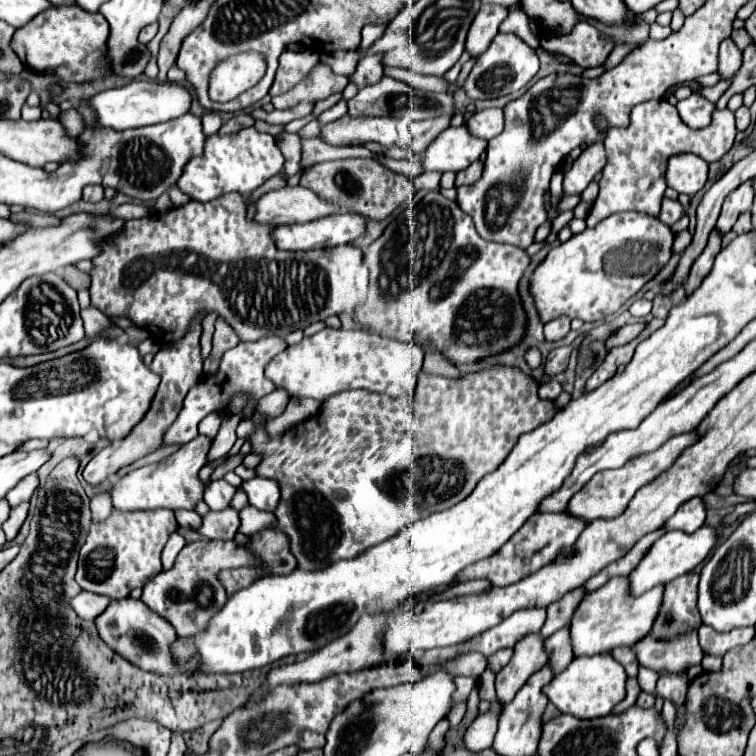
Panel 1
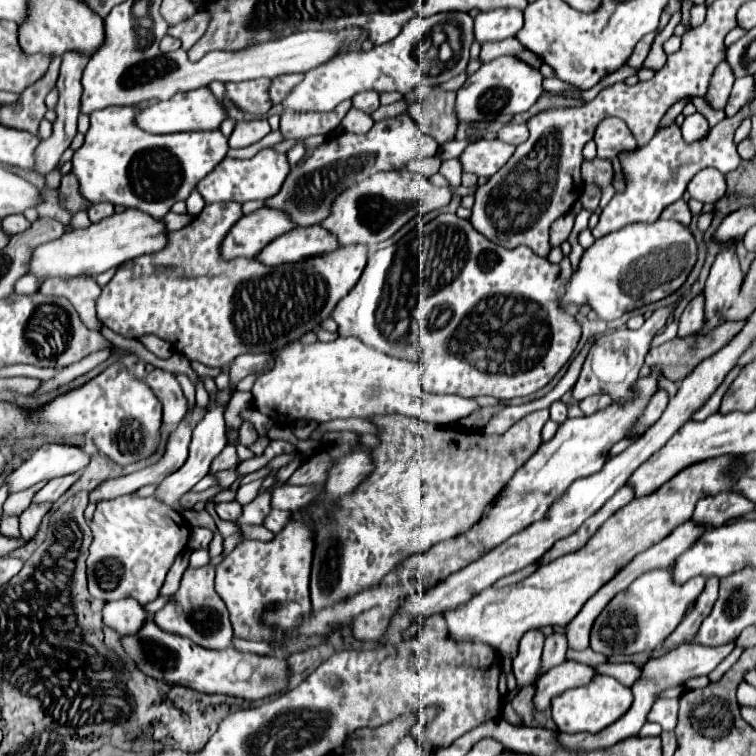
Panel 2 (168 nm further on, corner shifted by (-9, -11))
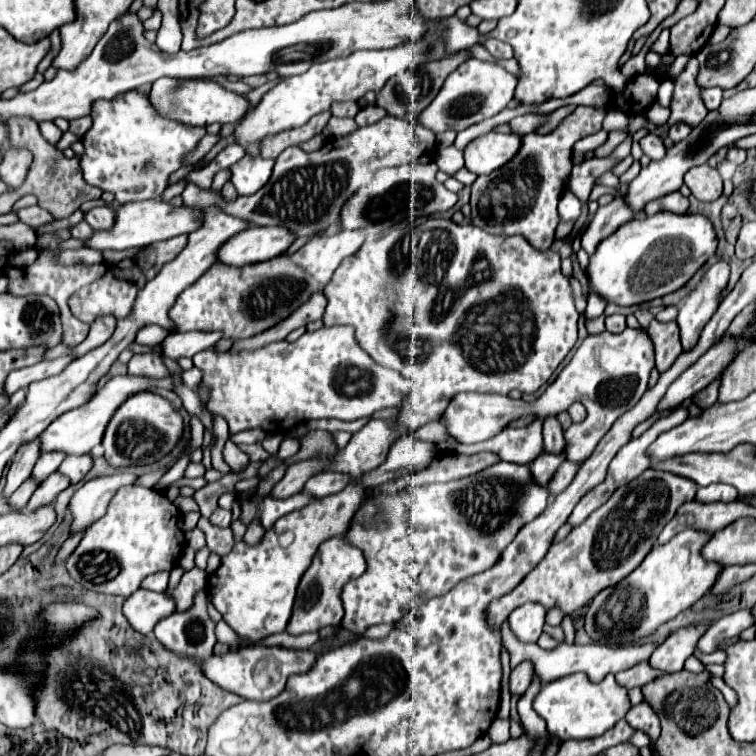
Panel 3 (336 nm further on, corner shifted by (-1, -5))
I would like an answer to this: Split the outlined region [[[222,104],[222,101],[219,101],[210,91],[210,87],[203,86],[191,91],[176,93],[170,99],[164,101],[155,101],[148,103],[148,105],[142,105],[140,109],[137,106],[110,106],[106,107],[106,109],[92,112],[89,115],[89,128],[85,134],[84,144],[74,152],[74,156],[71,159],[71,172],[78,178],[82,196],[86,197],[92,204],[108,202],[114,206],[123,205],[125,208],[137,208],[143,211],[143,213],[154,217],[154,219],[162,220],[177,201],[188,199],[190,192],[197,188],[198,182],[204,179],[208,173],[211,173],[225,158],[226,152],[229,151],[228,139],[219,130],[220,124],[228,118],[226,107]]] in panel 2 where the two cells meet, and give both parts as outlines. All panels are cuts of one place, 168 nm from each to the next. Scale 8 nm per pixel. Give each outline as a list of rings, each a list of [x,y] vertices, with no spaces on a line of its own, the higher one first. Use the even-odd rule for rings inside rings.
[[[198,87],[198,89],[191,91],[176,93],[164,101],[142,105],[138,109],[135,124],[144,131],[153,134],[212,131],[219,129],[220,124],[228,118],[226,107],[222,104],[222,101],[219,101],[210,91],[210,87]]]
[[[110,106],[92,112],[84,144],[74,152],[71,159],[71,172],[78,178],[82,196],[92,204],[108,202],[114,206],[137,208],[154,219],[162,220],[177,201],[188,199],[198,182],[221,163],[229,151],[228,139],[219,129],[171,134],[148,133],[135,124],[138,109],[137,106]]]

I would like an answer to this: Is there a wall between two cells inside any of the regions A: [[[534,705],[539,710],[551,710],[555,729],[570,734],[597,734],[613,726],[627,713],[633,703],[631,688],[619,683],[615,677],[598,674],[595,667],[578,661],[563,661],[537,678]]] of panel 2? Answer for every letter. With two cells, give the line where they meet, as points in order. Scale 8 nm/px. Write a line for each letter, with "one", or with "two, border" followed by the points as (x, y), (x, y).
A: two, border (599, 675), (586, 684), (563, 690), (557, 694), (550, 701), (550, 708)

